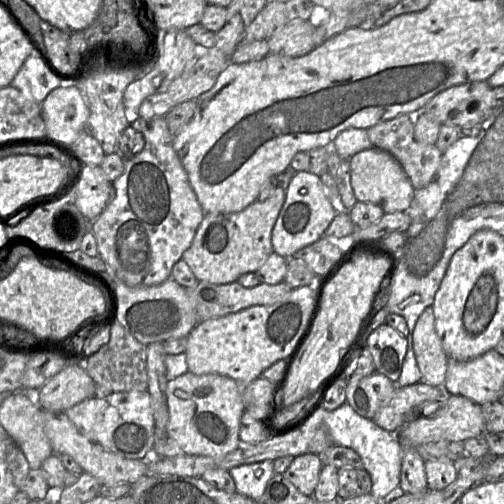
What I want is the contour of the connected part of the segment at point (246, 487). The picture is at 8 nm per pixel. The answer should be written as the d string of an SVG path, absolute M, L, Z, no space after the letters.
M273 460L243 464L228 470L236 486L236 492L262 502L267 482L275 474Z

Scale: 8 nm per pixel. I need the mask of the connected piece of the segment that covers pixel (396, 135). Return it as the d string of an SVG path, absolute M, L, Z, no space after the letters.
M402 114L367 129L372 147L389 152L400 163L414 189L427 186L436 176L443 152L436 144L423 144L414 136L414 115Z

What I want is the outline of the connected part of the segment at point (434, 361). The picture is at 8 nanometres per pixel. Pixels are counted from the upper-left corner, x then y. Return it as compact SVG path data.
M428 306L416 322L413 332L413 349L422 380L432 386L443 386L449 357L435 330L432 306Z

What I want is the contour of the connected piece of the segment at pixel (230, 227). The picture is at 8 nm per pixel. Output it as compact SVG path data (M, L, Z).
M277 186L265 201L255 201L244 210L230 214L205 214L190 247L182 259L198 281L213 284L236 282L240 276L256 272L274 252L272 230L286 198L286 190Z

